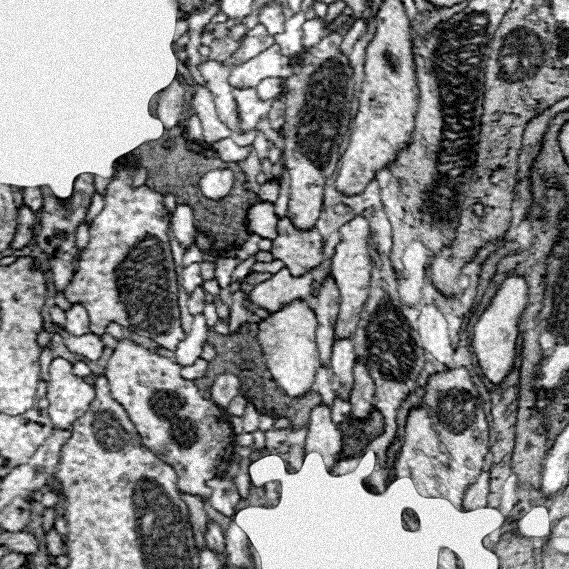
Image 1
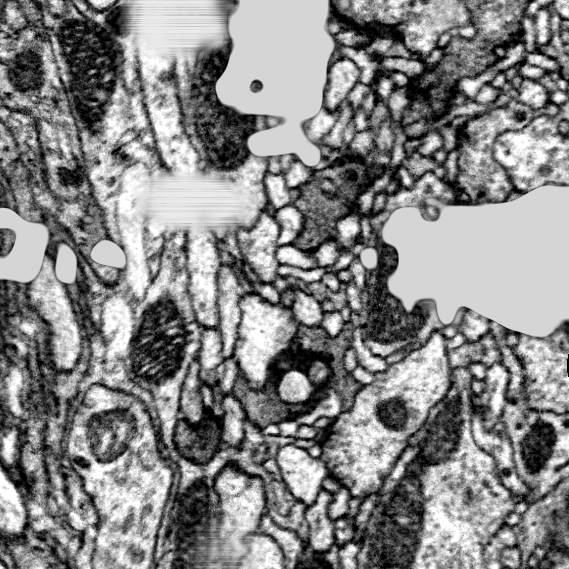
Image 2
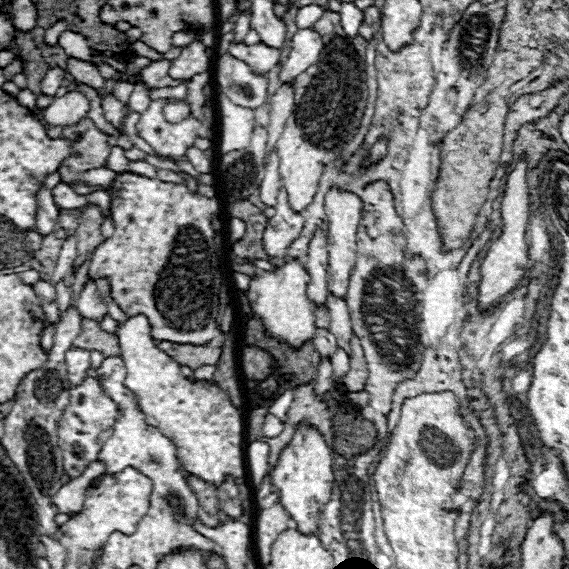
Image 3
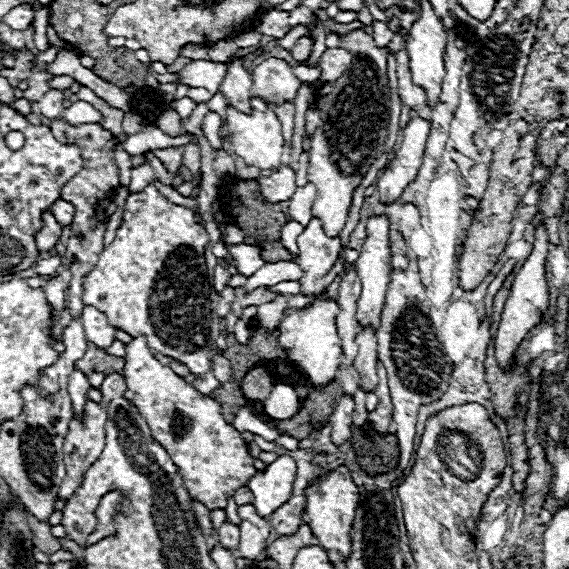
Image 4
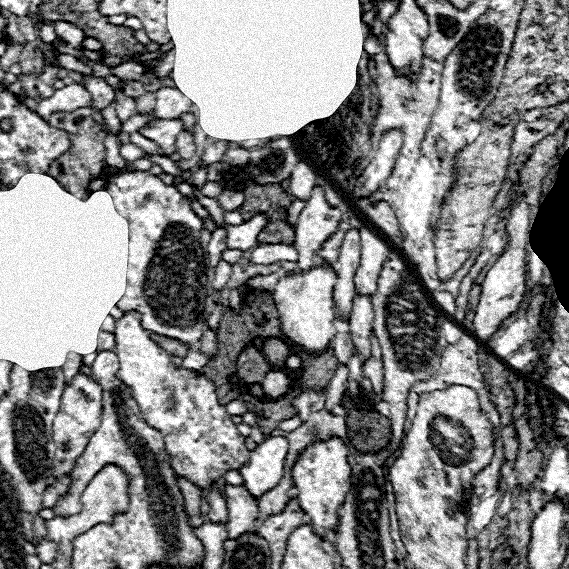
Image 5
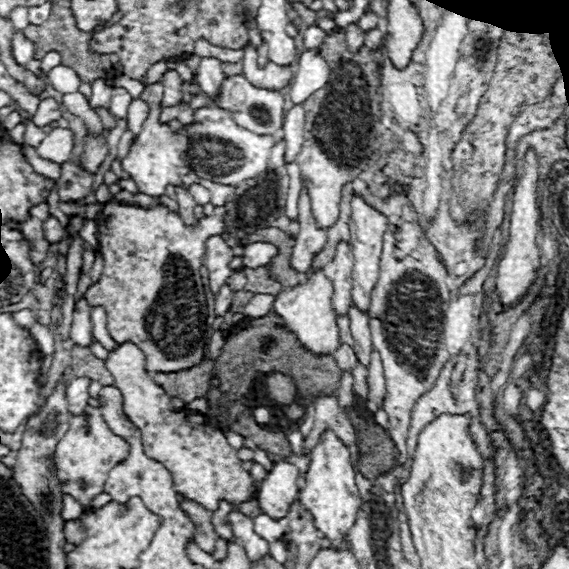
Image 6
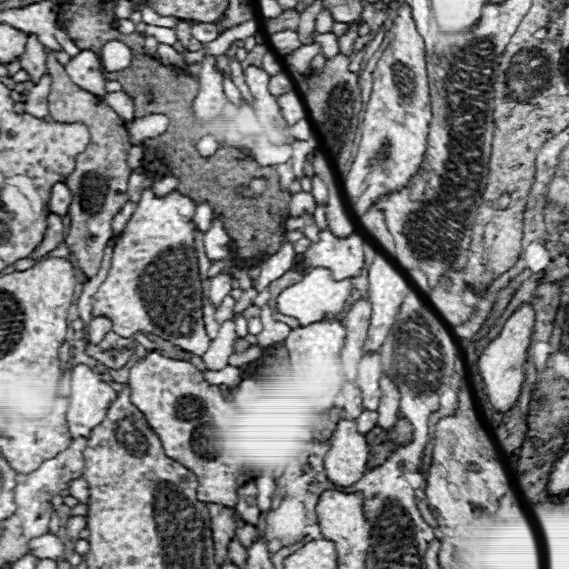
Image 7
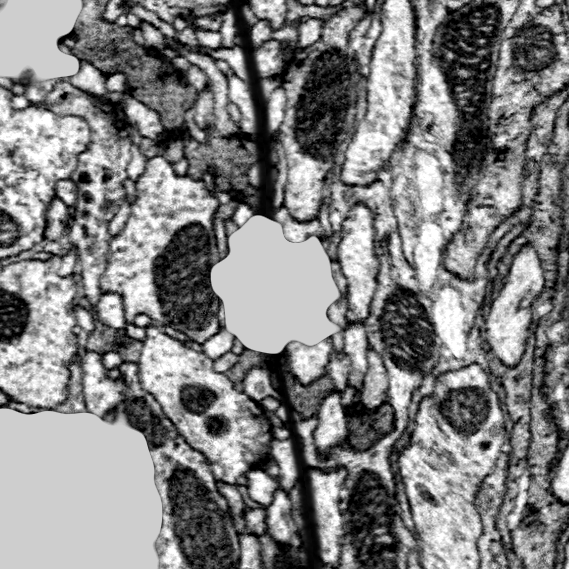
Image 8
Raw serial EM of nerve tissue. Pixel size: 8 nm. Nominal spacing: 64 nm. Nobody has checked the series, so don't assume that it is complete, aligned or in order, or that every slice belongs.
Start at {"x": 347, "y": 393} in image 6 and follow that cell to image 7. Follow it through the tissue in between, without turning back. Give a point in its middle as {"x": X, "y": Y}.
{"x": 348, "y": 459}

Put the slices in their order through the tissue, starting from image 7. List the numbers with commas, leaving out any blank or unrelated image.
7, 1, 8, 2, 4, 5, 3, 6

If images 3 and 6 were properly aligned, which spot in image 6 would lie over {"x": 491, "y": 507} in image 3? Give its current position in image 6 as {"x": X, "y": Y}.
{"x": 512, "y": 523}

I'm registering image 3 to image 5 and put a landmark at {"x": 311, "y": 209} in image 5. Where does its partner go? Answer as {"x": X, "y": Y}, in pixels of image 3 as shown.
{"x": 278, "y": 221}

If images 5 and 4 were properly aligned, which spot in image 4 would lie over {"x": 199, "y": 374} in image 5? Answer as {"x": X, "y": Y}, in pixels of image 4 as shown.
{"x": 204, "y": 395}

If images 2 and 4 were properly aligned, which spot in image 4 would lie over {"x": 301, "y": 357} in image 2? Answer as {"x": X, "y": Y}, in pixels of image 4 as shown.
{"x": 275, "y": 370}

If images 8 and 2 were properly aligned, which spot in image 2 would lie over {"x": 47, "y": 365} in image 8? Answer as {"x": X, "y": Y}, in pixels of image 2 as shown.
{"x": 539, "y": 376}

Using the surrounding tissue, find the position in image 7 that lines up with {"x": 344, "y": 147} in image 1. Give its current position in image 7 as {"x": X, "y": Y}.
{"x": 348, "y": 165}

